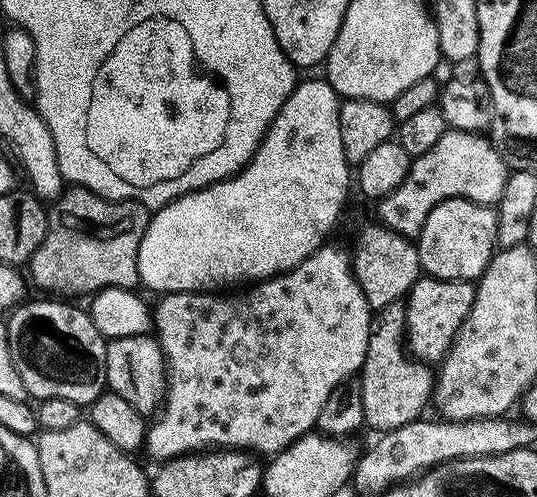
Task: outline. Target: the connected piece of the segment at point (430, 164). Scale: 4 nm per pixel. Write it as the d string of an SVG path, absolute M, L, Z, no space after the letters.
M448 129L426 155L413 160L403 183L390 195L379 198L379 224L392 233L400 233L405 239L419 238L426 215L439 201L464 197L479 205L495 206L506 187L509 172L487 136Z

